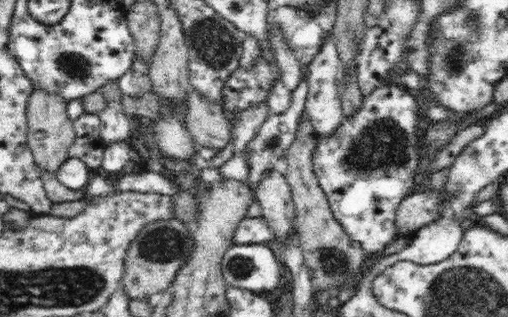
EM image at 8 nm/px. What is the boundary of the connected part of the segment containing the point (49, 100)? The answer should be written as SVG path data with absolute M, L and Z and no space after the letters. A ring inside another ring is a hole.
M33 91L29 97L28 118L28 148L40 171L56 175L61 164L70 157L69 147L73 145L76 133L73 122L67 116L68 101L59 95L47 91Z

